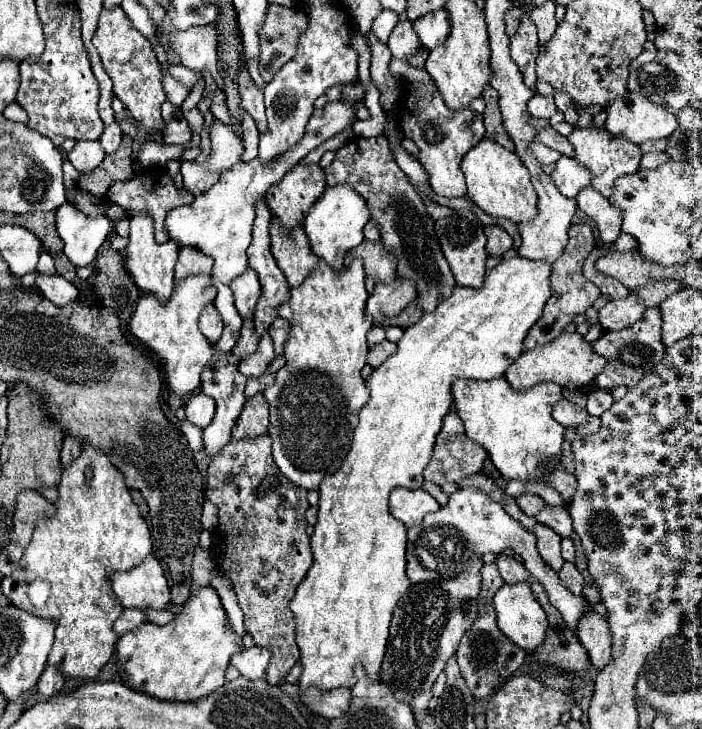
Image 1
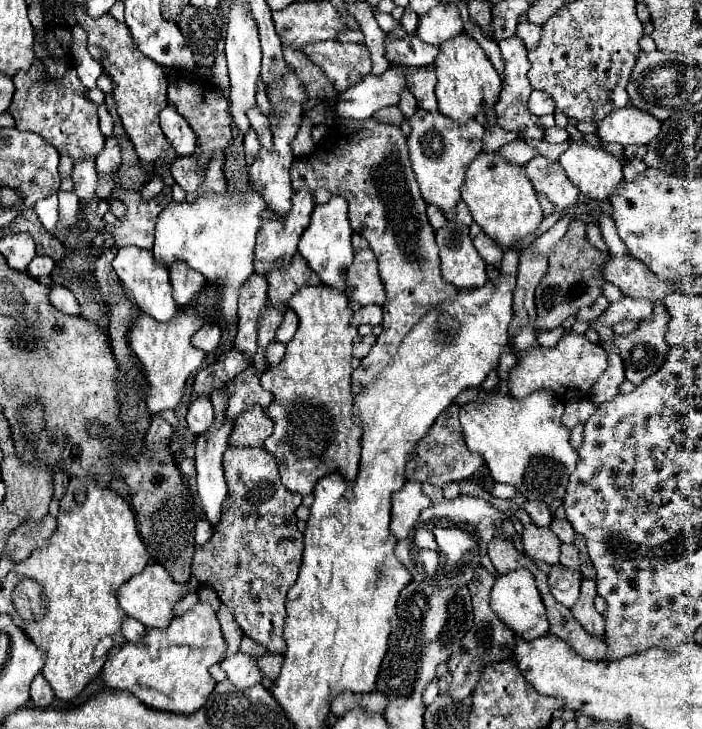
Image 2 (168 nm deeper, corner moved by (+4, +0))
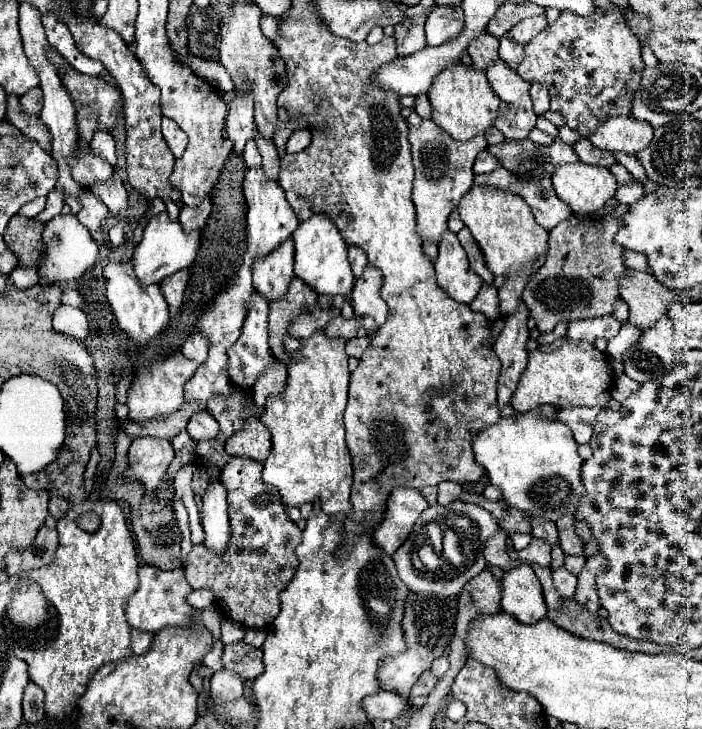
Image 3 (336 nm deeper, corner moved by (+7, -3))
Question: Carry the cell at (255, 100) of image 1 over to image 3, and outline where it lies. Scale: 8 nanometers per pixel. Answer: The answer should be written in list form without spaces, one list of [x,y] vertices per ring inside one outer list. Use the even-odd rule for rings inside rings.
[[[258,134],[256,136],[256,144],[258,144],[258,150],[262,154],[262,168],[266,172],[266,176],[270,180],[278,180],[278,172],[280,172],[280,156],[278,156],[278,150],[274,146],[272,140],[262,140],[262,136]]]

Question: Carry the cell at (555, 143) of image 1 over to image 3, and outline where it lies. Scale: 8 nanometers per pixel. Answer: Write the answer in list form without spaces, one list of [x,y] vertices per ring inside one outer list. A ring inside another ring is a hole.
[[[496,60],[486,70],[492,90],[502,100],[496,128],[508,140],[524,140],[528,132],[536,126],[536,114],[532,110],[532,98],[528,94],[528,82],[522,80],[514,70],[510,70],[502,60]]]

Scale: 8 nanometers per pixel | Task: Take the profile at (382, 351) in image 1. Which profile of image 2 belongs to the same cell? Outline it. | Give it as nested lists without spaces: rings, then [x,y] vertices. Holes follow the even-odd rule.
[[[357,335],[355,339],[353,339],[353,357],[357,357],[357,359],[363,359],[363,357],[367,357],[367,353],[371,351],[371,347],[375,345],[375,335],[367,335],[367,337],[361,337],[361,335]]]

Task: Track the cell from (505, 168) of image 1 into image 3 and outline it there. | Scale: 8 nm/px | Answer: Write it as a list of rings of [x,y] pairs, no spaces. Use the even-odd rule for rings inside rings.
[[[474,184],[474,188],[460,200],[458,212],[478,242],[486,268],[494,276],[522,274],[548,250],[548,232],[536,224],[532,210],[522,196]]]

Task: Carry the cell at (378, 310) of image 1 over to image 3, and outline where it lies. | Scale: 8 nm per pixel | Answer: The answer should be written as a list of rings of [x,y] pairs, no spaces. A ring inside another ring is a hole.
[[[338,316],[338,318],[330,320],[330,324],[324,328],[324,334],[328,338],[344,338],[344,340],[350,340],[350,338],[356,336],[356,332],[358,332],[360,326],[362,326],[362,320],[360,318],[346,320],[346,318]]]

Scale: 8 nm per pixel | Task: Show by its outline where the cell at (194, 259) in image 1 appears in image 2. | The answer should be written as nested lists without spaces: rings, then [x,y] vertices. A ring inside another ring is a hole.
[[[181,261],[171,265],[169,273],[173,285],[173,299],[177,301],[177,305],[191,303],[191,297],[199,295],[207,283],[199,271],[191,269],[189,265],[181,265]]]

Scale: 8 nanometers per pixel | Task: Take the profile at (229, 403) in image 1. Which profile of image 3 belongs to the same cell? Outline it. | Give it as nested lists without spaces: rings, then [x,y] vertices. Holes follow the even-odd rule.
[[[212,480],[204,498],[202,498],[202,528],[204,528],[204,546],[214,554],[224,554],[230,540],[230,522],[228,522],[228,502],[226,490],[218,480]]]

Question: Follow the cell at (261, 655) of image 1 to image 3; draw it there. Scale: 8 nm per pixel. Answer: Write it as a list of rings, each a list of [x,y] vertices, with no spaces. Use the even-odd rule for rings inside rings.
[[[228,670],[216,672],[210,680],[210,698],[218,704],[234,702],[236,698],[242,696],[242,692],[244,692],[244,682]]]

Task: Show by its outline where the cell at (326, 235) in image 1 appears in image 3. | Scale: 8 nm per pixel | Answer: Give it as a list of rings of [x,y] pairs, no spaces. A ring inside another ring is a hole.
[[[324,214],[312,216],[306,222],[300,222],[296,232],[292,234],[294,240],[294,274],[304,284],[308,284],[318,294],[326,296],[350,296],[354,286],[354,276],[348,264],[348,246],[342,240],[338,228],[332,224],[332,220]]]

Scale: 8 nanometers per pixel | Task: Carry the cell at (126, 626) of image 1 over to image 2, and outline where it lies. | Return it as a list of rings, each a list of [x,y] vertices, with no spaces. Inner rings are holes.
[[[125,617],[121,631],[123,631],[123,637],[127,641],[139,641],[143,637],[143,633],[145,633],[145,627],[139,621],[135,621],[131,617]]]

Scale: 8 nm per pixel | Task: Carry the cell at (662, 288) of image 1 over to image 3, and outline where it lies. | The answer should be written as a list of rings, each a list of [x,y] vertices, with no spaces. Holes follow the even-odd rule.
[[[604,316],[604,318],[588,318],[588,320],[576,320],[570,322],[566,330],[566,340],[568,342],[594,342],[598,338],[610,340],[616,336],[620,330],[620,322],[614,316]]]

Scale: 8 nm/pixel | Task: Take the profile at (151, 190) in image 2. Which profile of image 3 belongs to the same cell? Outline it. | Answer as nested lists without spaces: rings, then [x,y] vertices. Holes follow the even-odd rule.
[[[120,219],[118,223],[109,231],[109,240],[114,247],[118,247],[125,241],[123,230],[124,226],[125,220]]]

